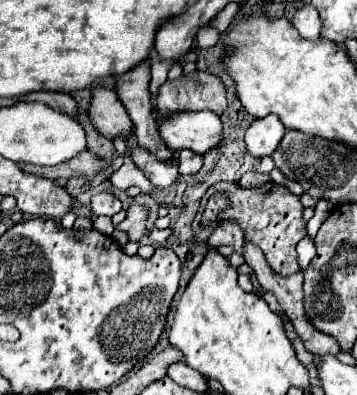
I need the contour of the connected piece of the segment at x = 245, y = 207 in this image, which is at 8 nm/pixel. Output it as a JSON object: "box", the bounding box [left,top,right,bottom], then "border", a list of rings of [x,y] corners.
{"box":[192,182,306,276],"border":[[[216,182],[214,186],[210,186],[210,190],[204,194],[200,210],[192,222],[192,230],[194,230],[194,242],[198,244],[206,244],[206,240],[210,238],[214,228],[202,228],[200,218],[204,212],[204,204],[208,202],[208,198],[212,196],[212,190],[226,190],[226,194],[232,200],[232,208],[226,210],[224,214],[218,216],[218,222],[238,222],[240,230],[244,232],[246,242],[254,242],[266,256],[270,268],[274,272],[278,272],[280,276],[290,276],[294,272],[300,270],[298,264],[298,254],[296,254],[296,244],[306,236],[306,222],[302,220],[302,204],[300,198],[296,194],[292,194],[286,186],[280,186],[276,182],[268,182],[264,186],[258,188],[242,188],[236,182]]]}

